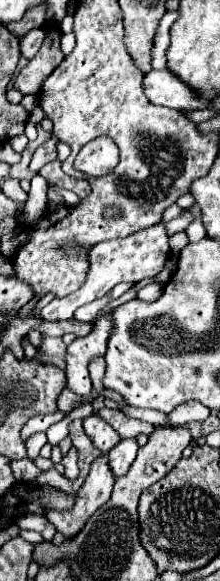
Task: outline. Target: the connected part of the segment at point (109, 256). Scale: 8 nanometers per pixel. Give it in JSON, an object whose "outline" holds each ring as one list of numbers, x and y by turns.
{"outline":[[159,222,157,226,145,228,129,238,119,238,119,240,109,240,109,242,99,242,97,246,89,248,89,274,87,274,87,282,81,286,81,290,77,294,69,294,65,298,53,298,43,310,41,310,41,318,45,320,71,320,73,312,87,304,93,302,101,296,105,296,105,292,109,288,113,288,119,282,139,282,143,278,151,278,157,276,165,262,169,260,171,248,169,248,169,236,165,234,165,224]]}

